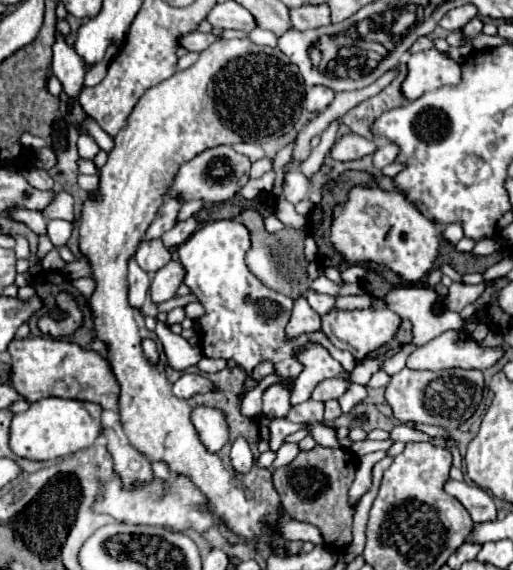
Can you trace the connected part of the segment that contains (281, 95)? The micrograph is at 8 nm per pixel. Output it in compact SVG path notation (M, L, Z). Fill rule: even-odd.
M248 37L244 39L216 39L206 51L200 53L198 61L184 69L176 71L172 77L166 81L158 83L156 87L148 89L132 113L128 115L126 127L118 131L114 137L114 149L108 153L106 165L100 169L100 185L98 189L90 195L90 199L82 207L82 223L80 223L80 253L86 257L86 261L92 267L92 279L96 283L94 293L88 299L88 307L94 315L94 331L96 339L104 341L106 345L106 361L120 385L120 395L118 395L118 413L120 413L120 423L122 429L128 437L128 441L144 453L150 461L152 459L164 459L172 471L188 475L204 495L208 495L208 511L212 511L216 517L220 517L232 533L238 537L246 539L248 545L256 549L272 549L272 545L278 541L278 535L270 533L264 527L264 521L276 521L278 509L280 509L280 497L272 485L272 473L268 469L252 467L248 475L238 475L230 463L228 451L232 441L242 435L250 449L254 451L254 457L258 457L258 425L254 419L244 417L240 413L240 406L245 397L244 371L238 367L226 371L218 371L214 375L206 375L212 383L214 389L202 395L196 395L194 401L202 401L200 405L210 405L216 407L214 403L224 403L222 409L226 411L226 421L230 427L230 441L220 453L208 453L206 447L200 443L198 435L194 433L194 425L190 423L190 411L198 403L188 403L182 399L176 399L172 395L172 383L182 375L180 371L174 371L166 365L160 341L154 331L148 331L144 327L144 317L140 311L130 307L128 303L128 261L134 257L138 245L144 239L144 231L148 225L154 221L158 209L160 209L160 191L164 191L164 183L176 175L176 167L182 167L188 159L194 159L198 153L218 147L218 145L232 145L232 143L266 143L272 139L278 139L286 133L292 131L296 125L300 111L302 111L302 99L304 99L304 81L300 79L298 67L276 47L264 47L252 43ZM144 337L150 337L152 341L158 343L158 363L152 365L148 363L144 351L142 351L142 341ZM236 371L236 385L228 383L228 373ZM226 401L236 401L236 411L230 411L230 405Z

